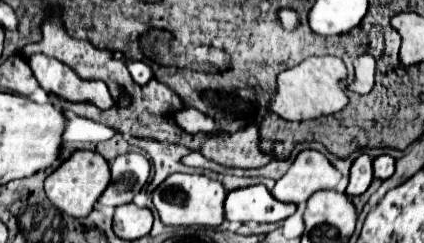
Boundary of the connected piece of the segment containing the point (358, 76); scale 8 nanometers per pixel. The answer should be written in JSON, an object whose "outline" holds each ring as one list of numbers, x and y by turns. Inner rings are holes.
{"outline":[[359,55,353,61,355,67,355,81,349,85,351,91,359,95,367,95,375,83,375,59,373,55]]}

